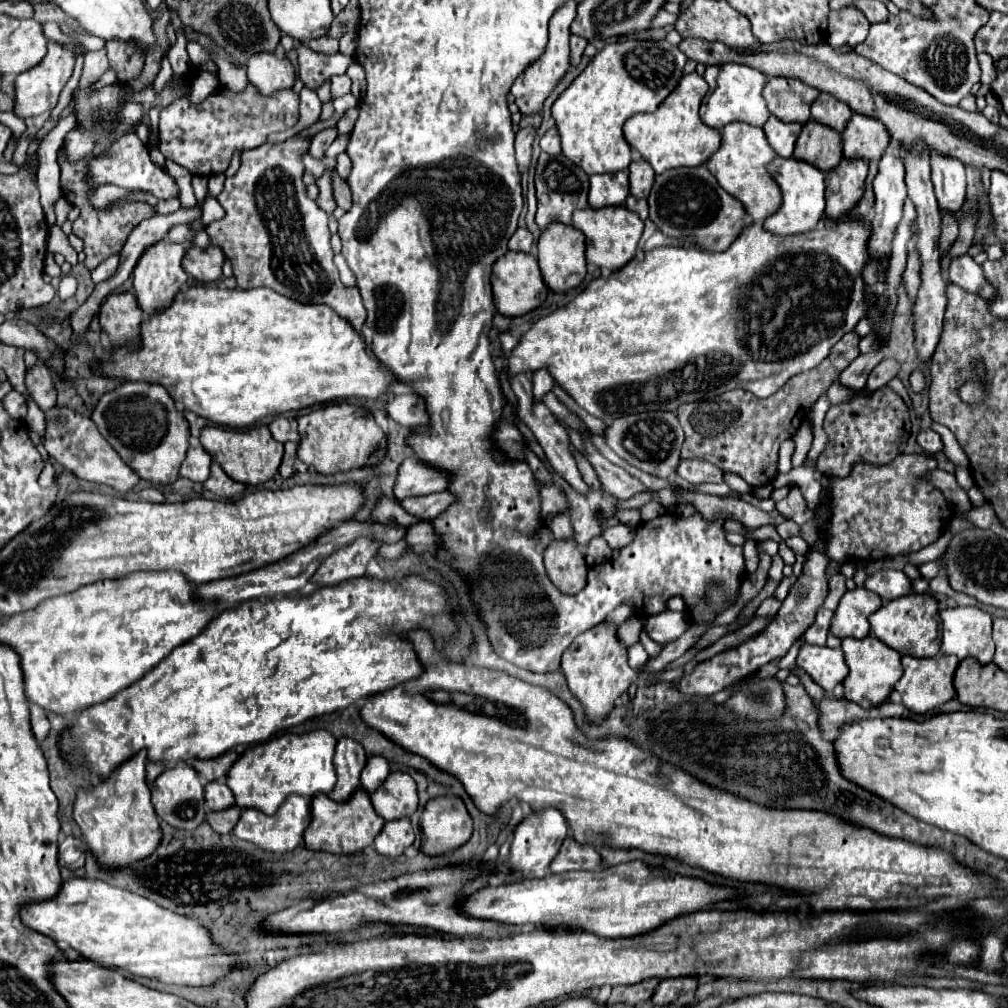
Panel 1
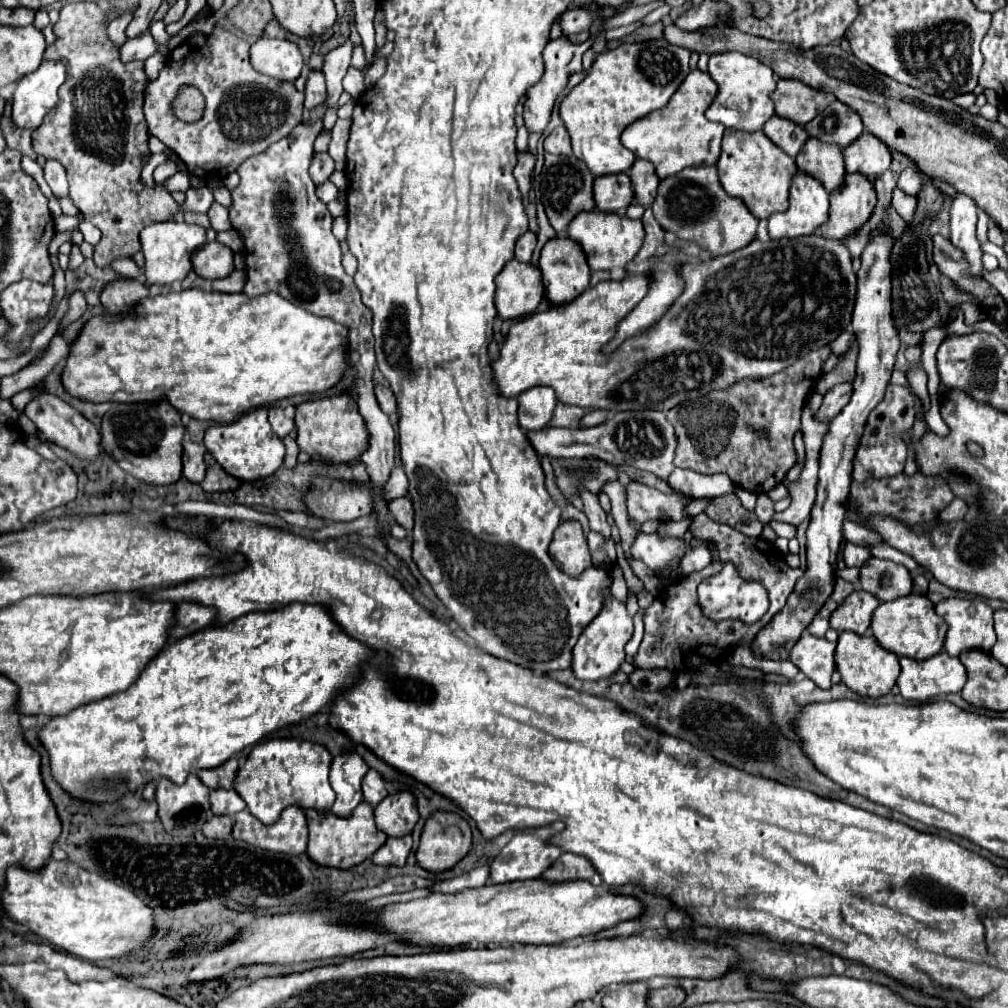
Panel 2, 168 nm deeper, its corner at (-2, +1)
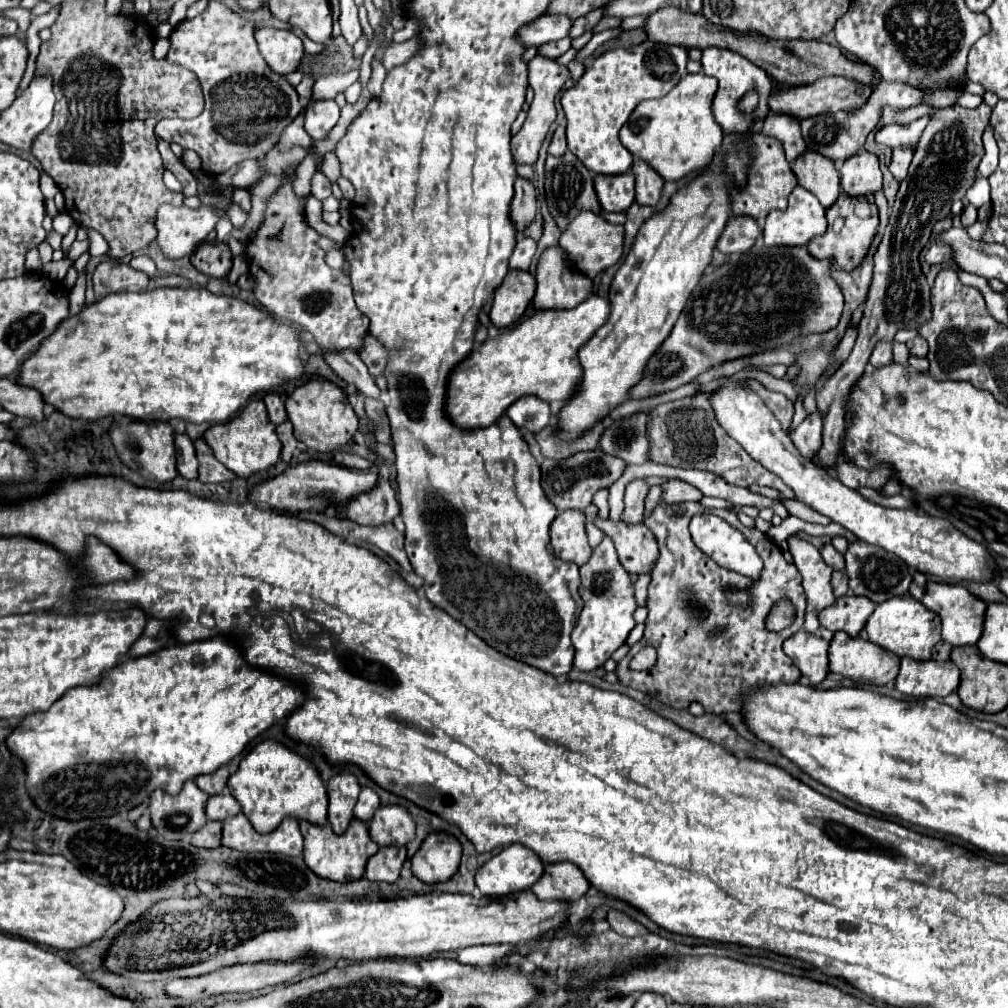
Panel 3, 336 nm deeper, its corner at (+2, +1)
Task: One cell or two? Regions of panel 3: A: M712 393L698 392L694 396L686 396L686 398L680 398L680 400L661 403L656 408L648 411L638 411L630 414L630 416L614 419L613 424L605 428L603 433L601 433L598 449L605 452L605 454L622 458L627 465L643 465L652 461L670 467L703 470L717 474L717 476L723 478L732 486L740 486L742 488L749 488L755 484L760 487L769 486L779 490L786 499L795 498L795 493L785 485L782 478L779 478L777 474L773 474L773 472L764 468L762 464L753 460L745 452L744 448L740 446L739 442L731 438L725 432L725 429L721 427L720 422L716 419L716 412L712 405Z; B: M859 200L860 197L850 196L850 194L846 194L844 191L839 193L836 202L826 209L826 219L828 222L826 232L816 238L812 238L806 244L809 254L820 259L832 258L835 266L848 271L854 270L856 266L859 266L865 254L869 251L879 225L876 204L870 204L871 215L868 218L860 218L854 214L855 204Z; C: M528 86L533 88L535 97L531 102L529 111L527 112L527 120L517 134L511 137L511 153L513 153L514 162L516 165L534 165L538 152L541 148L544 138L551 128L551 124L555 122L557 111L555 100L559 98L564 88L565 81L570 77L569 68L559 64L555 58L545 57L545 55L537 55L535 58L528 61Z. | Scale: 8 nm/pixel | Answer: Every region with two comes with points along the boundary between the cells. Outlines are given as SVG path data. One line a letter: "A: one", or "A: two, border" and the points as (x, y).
A: two, border (649, 410), (647, 437), (650, 447), (650, 460)
B: one
C: one

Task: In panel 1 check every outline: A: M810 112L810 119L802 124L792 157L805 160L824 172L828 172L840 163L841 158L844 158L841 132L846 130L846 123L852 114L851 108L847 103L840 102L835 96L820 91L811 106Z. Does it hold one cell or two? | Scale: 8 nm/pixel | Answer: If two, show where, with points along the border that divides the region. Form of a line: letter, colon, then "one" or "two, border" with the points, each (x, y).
A: two, border (810, 118), (822, 122), (840, 133)

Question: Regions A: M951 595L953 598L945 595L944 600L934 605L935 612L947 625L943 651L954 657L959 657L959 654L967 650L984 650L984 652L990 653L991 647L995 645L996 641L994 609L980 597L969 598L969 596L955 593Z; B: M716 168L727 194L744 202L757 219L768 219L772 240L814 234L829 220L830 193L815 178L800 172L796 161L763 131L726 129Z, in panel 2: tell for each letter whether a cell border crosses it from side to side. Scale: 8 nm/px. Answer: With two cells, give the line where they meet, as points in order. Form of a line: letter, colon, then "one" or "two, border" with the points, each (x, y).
A: one
B: two, border (799, 172), (790, 181), (787, 208), (782, 212), (773, 213), (767, 218)

